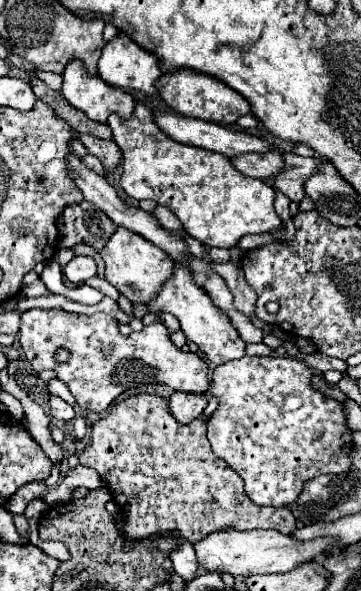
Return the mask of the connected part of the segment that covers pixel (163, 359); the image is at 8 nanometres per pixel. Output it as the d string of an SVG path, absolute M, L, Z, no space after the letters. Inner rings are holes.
M26 310L22 312L22 324L18 332L18 342L22 346L24 358L28 360L32 372L42 372L42 370L56 370L58 380L62 380L72 396L76 398L76 404L84 410L94 410L94 412L104 412L108 406L126 390L136 388L140 384L164 384L170 386L176 392L188 392L188 394L208 394L210 384L208 384L208 364L192 352L182 352L176 348L170 340L170 332L162 322L154 322L150 326L144 326L142 332L132 332L128 338L124 338L118 332L118 324L112 316L108 314L94 314L94 316L80 316L80 314L70 314L64 310ZM64 348L72 356L68 362L58 362L56 350Z

